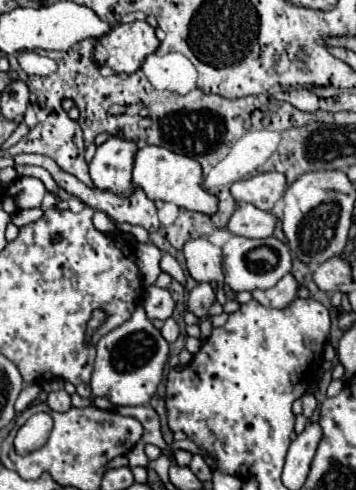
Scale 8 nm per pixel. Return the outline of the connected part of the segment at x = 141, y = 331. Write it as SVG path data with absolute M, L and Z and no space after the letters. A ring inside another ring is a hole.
M137 308L133 316L121 326L113 328L97 342L97 358L91 376L93 396L105 396L115 406L147 404L163 378L163 368L169 358L169 344L161 332L151 324L145 308Z

